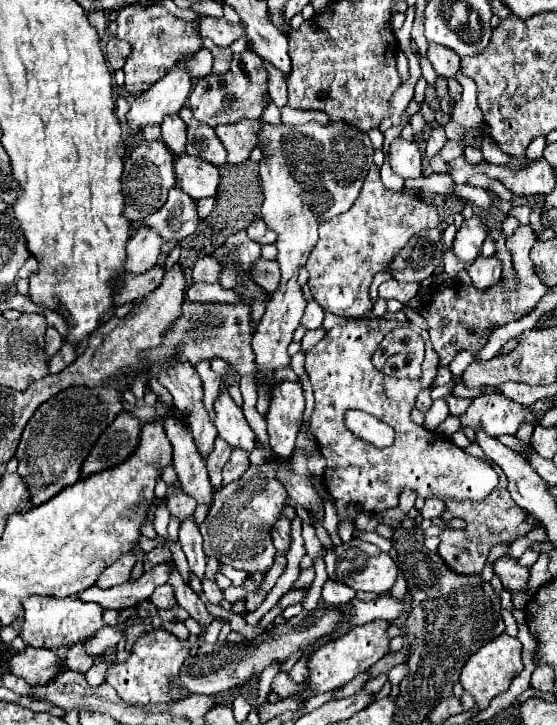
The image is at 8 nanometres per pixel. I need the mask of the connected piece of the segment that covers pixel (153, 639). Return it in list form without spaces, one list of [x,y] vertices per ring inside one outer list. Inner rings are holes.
[[[151,630],[145,632],[135,644],[129,656],[129,660],[125,664],[113,666],[109,668],[105,682],[109,682],[117,694],[127,702],[127,704],[169,704],[175,702],[175,698],[171,698],[171,682],[179,678],[179,670],[183,666],[183,662],[189,658],[189,640],[181,640],[177,636],[173,636],[167,630]],[[157,680],[163,680],[163,686],[157,686]]]

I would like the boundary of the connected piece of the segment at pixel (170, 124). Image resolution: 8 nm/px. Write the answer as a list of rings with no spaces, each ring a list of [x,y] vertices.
[[[173,114],[169,118],[165,118],[165,122],[161,122],[161,134],[163,134],[163,142],[167,144],[167,148],[175,154],[183,154],[185,146],[187,146],[187,126],[185,122]]]

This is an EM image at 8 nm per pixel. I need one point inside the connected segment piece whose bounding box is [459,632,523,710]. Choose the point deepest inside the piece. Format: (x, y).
(489, 672)

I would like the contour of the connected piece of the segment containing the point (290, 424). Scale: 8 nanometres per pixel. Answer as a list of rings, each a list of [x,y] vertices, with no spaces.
[[[283,382],[277,394],[271,398],[267,420],[267,432],[271,438],[271,448],[281,458],[291,458],[295,448],[295,436],[303,422],[305,398],[301,384]]]

